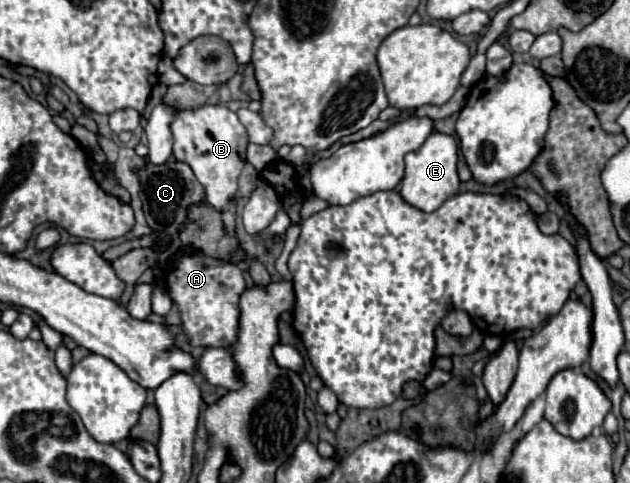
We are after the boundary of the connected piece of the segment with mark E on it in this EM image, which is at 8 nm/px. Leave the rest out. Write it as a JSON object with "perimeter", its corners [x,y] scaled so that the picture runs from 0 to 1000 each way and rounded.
{"perimeter":[[[686,273],[673,302],[660,315],[641,323],[641,369],[635,377],[635,406],[651,427],[660,427],[670,439],[689,439],[702,418],[727,398],[730,369],[724,356],[727,335],[727,302],[717,282],[702,273]]]}

